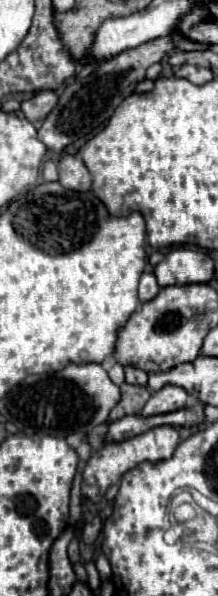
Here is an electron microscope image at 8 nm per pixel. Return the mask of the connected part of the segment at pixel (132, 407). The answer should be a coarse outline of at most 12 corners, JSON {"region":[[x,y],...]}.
{"region":[[121,386],[121,402],[107,422],[139,414],[149,400],[145,386]]}

